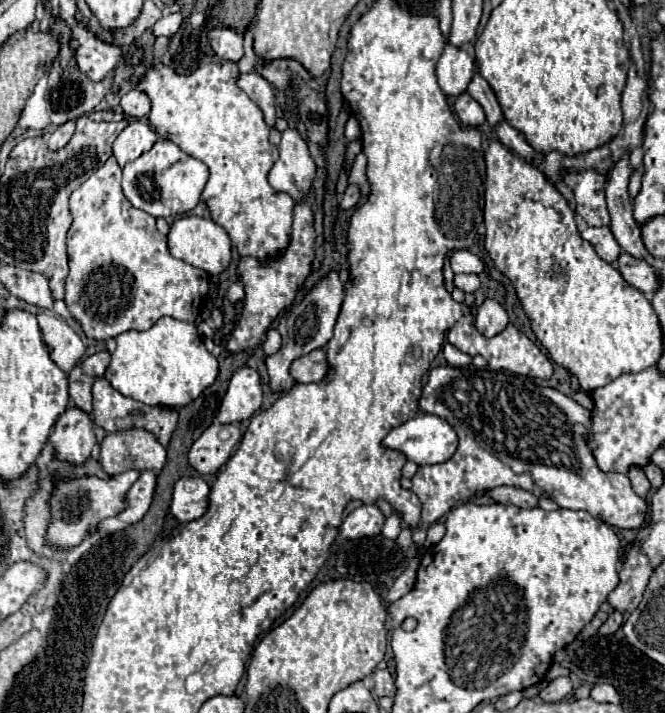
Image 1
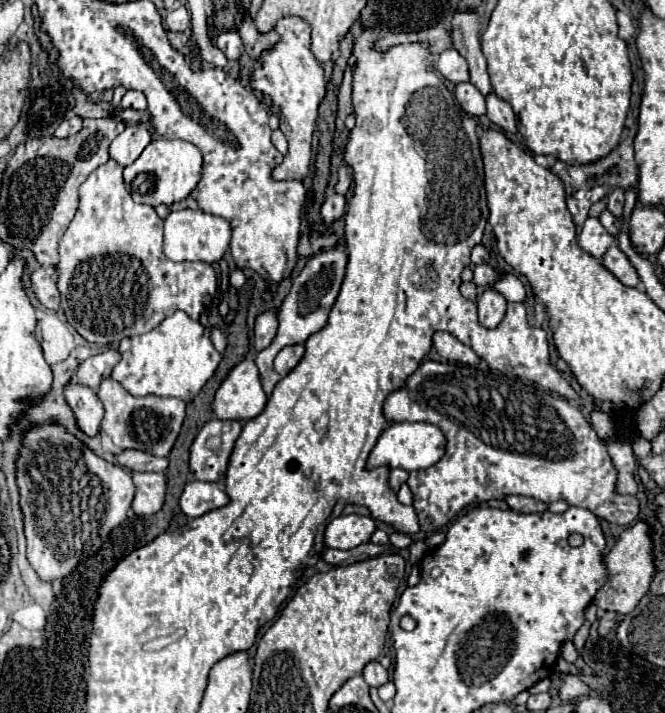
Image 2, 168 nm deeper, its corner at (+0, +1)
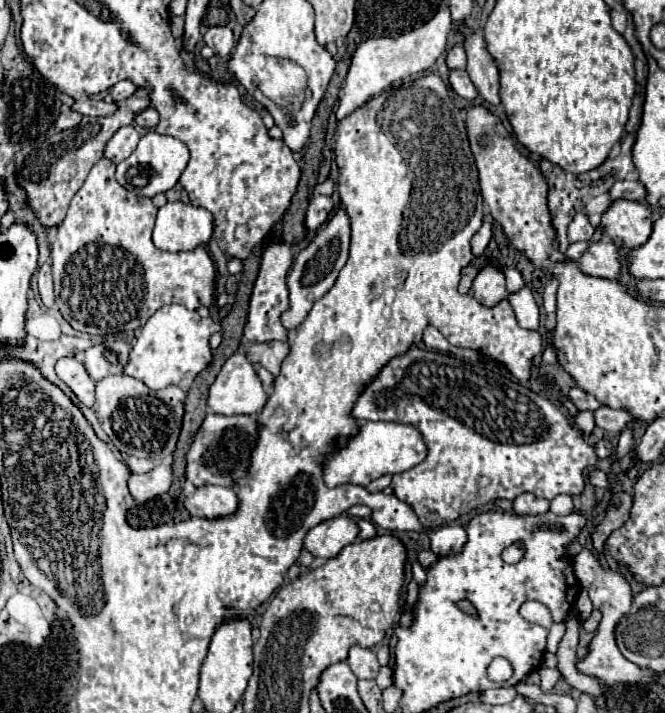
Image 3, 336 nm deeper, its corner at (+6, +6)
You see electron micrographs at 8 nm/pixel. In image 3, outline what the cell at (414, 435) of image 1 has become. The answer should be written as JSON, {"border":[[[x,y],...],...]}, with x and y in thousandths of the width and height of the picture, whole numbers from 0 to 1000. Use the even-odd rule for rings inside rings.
{"border":[[[549,592],[543,606],[531,617],[513,617],[510,631],[495,640],[489,651],[489,679],[543,679],[552,682],[558,673],[576,665],[609,662],[627,651],[633,651],[642,640],[642,623],[633,606],[615,595],[600,592]]]}

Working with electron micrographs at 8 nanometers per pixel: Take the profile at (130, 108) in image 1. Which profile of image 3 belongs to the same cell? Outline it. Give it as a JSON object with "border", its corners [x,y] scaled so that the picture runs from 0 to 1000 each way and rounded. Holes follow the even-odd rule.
{"border":[[[185,112],[185,115],[176,115],[173,121],[170,121],[170,126],[167,126],[167,135],[170,135],[170,140],[173,143],[182,143],[182,140],[191,140],[194,135],[200,135],[203,132],[203,121],[200,121],[200,115],[194,115],[194,112]]]}

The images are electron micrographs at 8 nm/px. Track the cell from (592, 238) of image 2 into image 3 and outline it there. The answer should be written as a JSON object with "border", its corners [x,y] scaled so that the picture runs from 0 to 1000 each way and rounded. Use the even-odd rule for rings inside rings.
{"border":[[[868,300],[862,306],[862,311],[856,314],[856,320],[853,320],[853,331],[856,331],[859,339],[886,337],[892,331],[892,325],[895,325],[895,320],[886,314],[886,309],[883,309],[880,300]]]}

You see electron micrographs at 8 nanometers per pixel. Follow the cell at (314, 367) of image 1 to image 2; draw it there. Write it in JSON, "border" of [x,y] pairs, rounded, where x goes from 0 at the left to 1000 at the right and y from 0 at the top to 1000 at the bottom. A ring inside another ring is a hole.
{"border":[[[432,484],[432,487],[426,487],[414,501],[414,520],[423,529],[429,529],[435,520],[441,520],[447,515],[456,495],[459,495],[456,484]]]}

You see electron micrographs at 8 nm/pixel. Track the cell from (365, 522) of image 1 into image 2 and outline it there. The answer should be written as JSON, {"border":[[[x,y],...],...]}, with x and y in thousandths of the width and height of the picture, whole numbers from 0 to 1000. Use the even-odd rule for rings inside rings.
{"border":[[[522,722],[501,728],[489,748],[489,767],[498,770],[531,770],[543,762],[552,762],[564,745],[564,731],[546,722]]]}

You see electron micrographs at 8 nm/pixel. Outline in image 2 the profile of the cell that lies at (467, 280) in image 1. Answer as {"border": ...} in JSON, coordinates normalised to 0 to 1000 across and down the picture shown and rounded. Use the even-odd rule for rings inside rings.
{"border":[[[732,369],[714,374],[714,388],[711,388],[714,400],[732,400],[732,403],[738,403],[744,394],[750,394],[750,380],[744,374],[738,374]]]}

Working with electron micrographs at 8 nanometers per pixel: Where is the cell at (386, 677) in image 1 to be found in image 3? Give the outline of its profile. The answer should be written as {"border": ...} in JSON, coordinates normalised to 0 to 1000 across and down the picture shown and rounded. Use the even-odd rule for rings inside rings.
{"border":[[[531,906],[525,912],[525,923],[522,931],[528,934],[531,945],[537,951],[552,951],[561,954],[570,945],[570,928],[567,928],[567,917],[555,909],[543,909],[543,906]]]}

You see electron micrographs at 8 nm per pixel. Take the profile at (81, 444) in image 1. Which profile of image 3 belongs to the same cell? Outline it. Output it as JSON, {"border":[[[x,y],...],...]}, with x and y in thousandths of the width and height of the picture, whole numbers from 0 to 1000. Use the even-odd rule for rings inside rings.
{"border":[[[92,502],[83,522],[131,572],[143,569],[143,536],[134,530],[128,513],[116,502]]]}

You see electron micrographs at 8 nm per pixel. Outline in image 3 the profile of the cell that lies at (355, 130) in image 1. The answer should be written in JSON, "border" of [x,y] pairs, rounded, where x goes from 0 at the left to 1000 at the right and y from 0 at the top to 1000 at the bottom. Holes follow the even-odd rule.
{"border":[[[666,11],[657,17],[639,36],[618,42],[615,48],[603,50],[573,50],[573,53],[555,53],[549,56],[531,76],[525,104],[519,109],[519,121],[513,126],[510,151],[507,151],[507,168],[519,165],[525,157],[531,157],[537,149],[549,146],[558,135],[573,132],[579,123],[585,123],[591,115],[645,98],[654,84],[669,73],[672,50],[678,39],[678,22],[675,14]]]}

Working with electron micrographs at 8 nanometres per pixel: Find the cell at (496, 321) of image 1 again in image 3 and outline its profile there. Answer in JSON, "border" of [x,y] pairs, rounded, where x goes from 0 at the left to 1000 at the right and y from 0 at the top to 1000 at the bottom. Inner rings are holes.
{"border":[[[732,370],[717,384],[717,390],[711,393],[711,415],[714,415],[714,421],[723,424],[732,432],[747,429],[765,412],[762,404],[759,404],[759,387],[753,387],[753,373],[756,370]]]}

